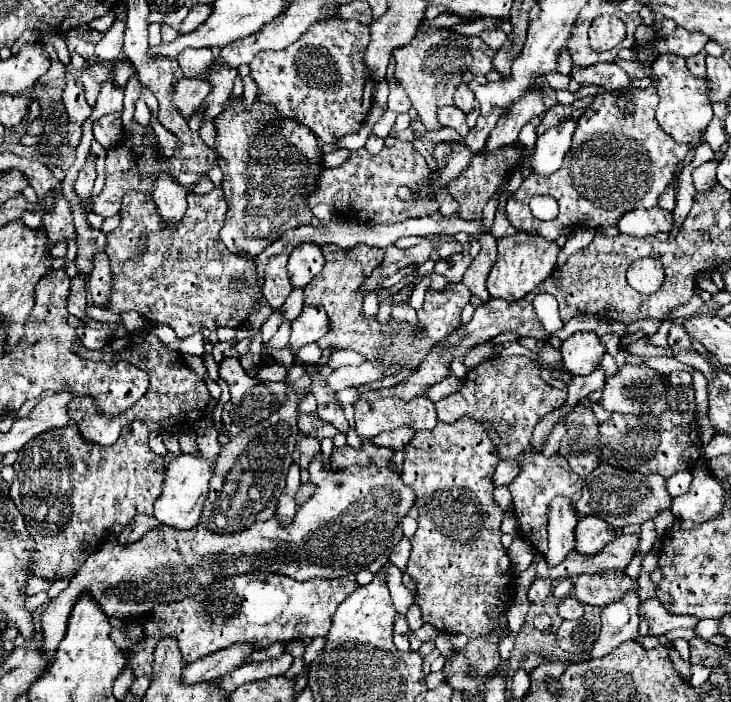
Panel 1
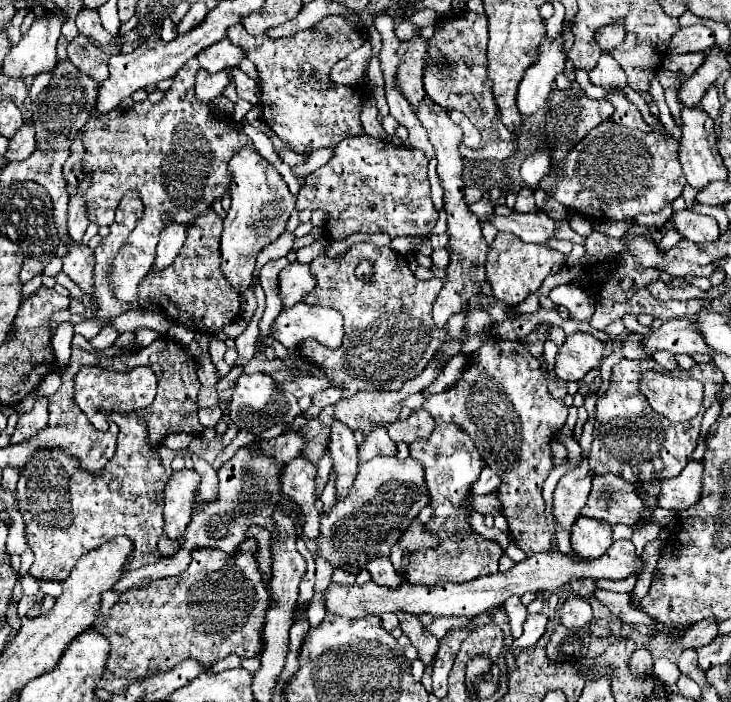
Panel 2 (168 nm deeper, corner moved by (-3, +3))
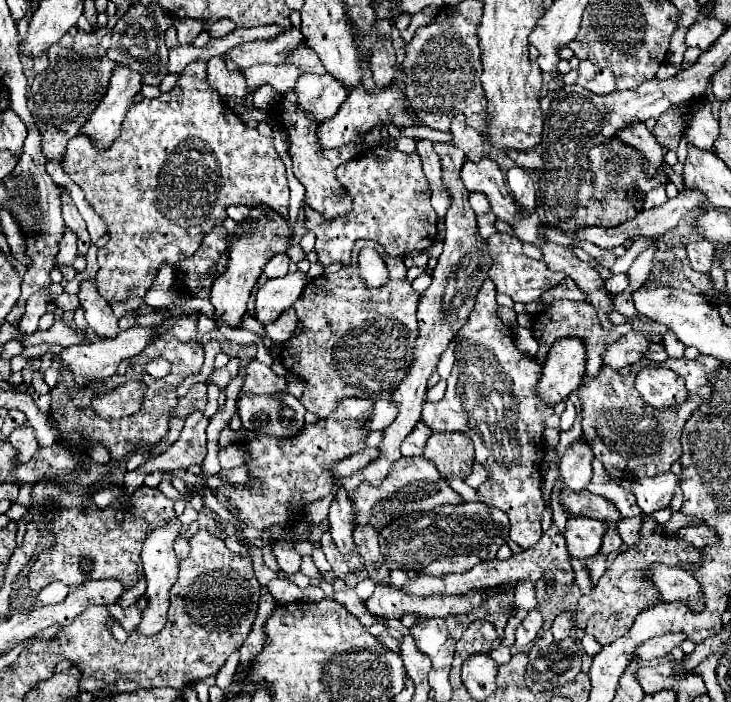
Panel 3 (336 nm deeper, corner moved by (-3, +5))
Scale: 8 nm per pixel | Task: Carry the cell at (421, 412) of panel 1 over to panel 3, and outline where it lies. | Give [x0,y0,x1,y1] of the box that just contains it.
[401,420,431,456]

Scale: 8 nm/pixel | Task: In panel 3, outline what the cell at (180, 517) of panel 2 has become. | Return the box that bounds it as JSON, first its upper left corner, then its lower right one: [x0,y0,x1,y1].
[139,516,181,636]

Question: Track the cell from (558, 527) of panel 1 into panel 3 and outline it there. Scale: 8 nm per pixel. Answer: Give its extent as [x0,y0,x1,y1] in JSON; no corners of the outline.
[559,440,593,492]

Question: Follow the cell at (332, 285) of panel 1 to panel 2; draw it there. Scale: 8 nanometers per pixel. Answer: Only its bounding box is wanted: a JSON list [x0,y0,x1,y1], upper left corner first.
[297,242,447,398]

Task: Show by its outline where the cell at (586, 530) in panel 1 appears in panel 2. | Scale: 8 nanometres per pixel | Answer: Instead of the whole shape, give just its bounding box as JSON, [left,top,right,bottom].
[571,516,611,558]

